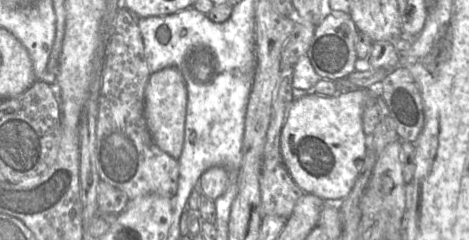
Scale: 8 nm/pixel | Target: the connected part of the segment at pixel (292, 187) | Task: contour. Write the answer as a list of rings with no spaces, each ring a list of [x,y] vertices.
[[[283,163],[274,169],[261,168],[260,193],[261,217],[277,215],[285,219],[291,216],[297,201],[304,194]]]

